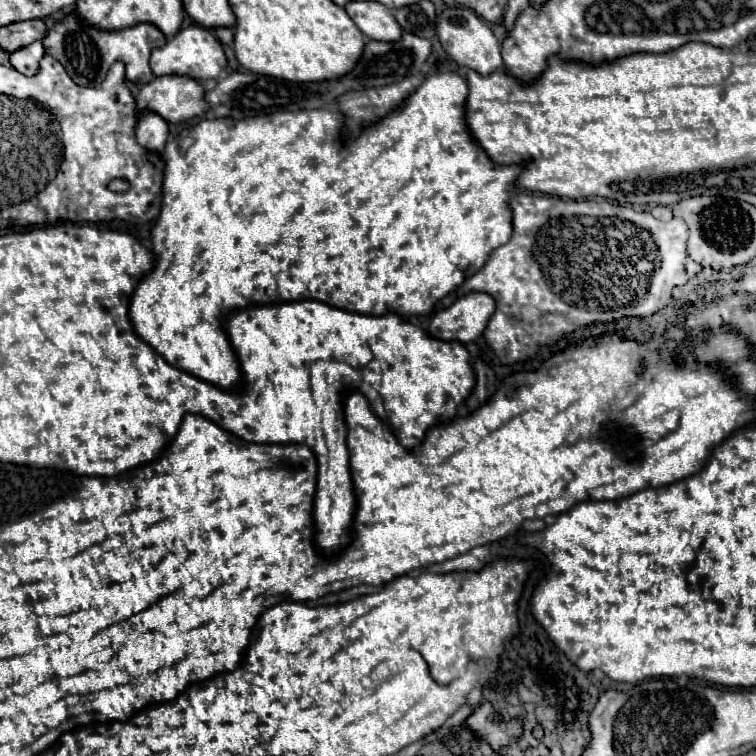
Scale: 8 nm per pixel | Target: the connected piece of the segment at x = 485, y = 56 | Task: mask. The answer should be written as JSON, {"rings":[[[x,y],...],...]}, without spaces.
{"rings":[[[447,6],[439,16],[437,36],[439,36],[439,42],[441,42],[443,50],[449,54],[449,58],[455,60],[463,68],[471,68],[471,70],[479,72],[481,76],[489,76],[491,72],[495,72],[497,68],[503,66],[501,44],[493,36],[489,24],[467,8],[459,8],[459,6],[449,8]]]}

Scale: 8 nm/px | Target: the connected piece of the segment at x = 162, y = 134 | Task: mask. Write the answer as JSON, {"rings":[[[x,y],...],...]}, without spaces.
{"rings":[[[141,112],[135,126],[137,142],[149,152],[163,152],[167,142],[167,122],[155,112]]]}

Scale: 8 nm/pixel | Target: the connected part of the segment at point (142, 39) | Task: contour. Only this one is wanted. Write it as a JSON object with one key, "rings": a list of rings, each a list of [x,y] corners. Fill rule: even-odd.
{"rings":[[[67,14],[43,38],[45,52],[59,60],[67,74],[73,78],[73,82],[81,86],[101,84],[105,80],[107,70],[117,60],[125,64],[125,78],[129,82],[133,84],[149,82],[153,78],[153,72],[149,68],[149,54],[153,48],[161,48],[161,44],[165,44],[165,36],[151,24],[137,24],[133,28],[125,28],[119,32],[103,32],[91,26],[83,28],[83,24],[73,14]]]}

